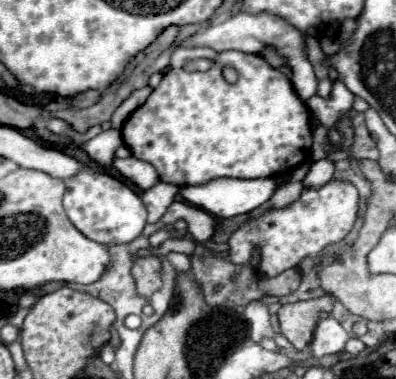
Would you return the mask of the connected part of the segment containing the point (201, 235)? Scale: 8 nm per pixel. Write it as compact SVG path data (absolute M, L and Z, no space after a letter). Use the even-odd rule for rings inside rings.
M174 202L168 212L156 222L156 224L148 224L142 232L142 236L152 236L154 232L162 230L164 226L168 224L174 224L178 220L184 220L188 224L188 232L198 240L198 242L204 242L208 240L212 234L214 234L214 228L216 228L216 220L212 214L204 212L202 208L196 208L192 204L186 204L186 202Z

